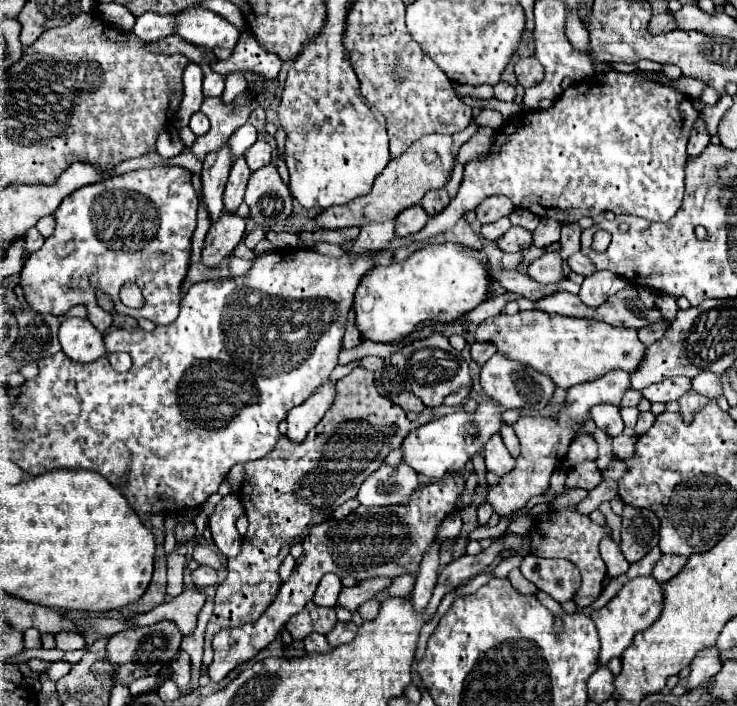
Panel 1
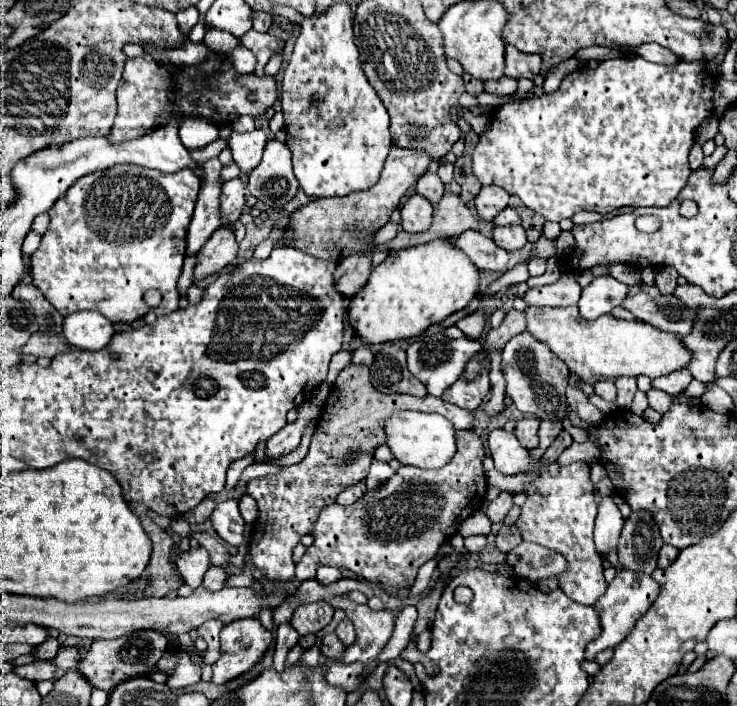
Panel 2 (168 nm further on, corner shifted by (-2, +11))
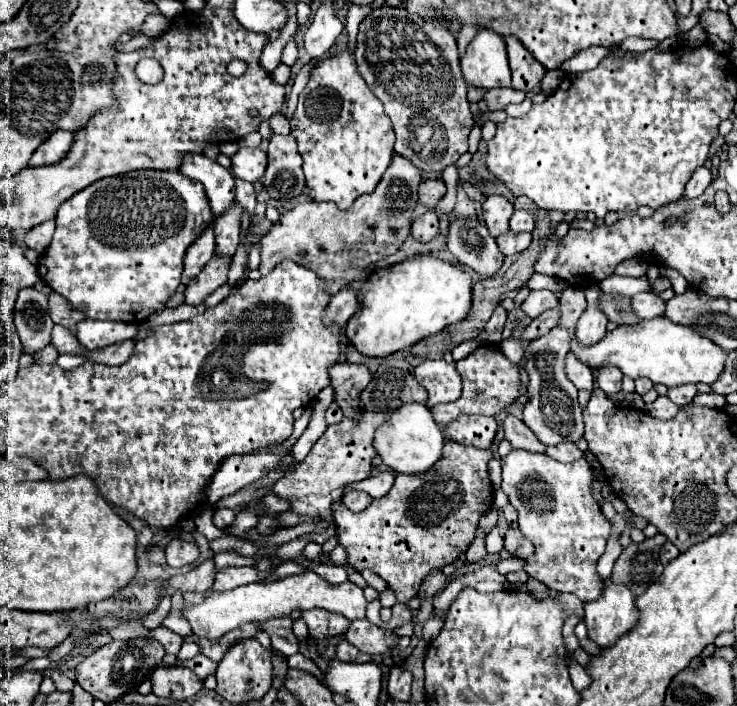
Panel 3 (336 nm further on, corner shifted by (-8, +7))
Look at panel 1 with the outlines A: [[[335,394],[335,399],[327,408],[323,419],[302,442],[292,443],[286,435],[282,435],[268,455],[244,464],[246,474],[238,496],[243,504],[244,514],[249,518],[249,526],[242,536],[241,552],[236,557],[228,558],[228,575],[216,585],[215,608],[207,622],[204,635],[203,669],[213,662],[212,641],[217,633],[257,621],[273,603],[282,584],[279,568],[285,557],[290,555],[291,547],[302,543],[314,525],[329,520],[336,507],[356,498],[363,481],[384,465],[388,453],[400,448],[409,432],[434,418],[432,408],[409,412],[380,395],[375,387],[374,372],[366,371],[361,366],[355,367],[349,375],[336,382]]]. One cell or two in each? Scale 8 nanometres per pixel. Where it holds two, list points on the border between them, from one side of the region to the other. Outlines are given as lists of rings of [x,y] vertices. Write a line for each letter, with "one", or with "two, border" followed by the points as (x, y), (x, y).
A: one

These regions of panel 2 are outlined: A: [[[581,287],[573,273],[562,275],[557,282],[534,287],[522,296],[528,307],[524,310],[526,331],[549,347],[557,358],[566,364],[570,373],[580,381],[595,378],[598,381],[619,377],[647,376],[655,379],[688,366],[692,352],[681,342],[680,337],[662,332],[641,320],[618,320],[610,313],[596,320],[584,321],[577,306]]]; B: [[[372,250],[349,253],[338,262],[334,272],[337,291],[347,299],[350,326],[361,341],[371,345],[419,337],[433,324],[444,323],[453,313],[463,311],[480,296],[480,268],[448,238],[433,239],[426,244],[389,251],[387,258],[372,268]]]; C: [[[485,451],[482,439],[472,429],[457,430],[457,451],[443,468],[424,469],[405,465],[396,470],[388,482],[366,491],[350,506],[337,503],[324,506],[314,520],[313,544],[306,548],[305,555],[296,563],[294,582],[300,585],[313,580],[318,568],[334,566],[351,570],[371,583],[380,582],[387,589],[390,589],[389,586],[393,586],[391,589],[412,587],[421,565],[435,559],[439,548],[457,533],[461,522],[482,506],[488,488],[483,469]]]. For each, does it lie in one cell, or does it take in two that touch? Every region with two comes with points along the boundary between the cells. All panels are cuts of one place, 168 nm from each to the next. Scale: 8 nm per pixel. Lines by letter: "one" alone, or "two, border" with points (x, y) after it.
A: two, border (576, 305), (552, 306), (528, 306)
B: two, border (372, 268), (363, 285), (347, 300)
C: one

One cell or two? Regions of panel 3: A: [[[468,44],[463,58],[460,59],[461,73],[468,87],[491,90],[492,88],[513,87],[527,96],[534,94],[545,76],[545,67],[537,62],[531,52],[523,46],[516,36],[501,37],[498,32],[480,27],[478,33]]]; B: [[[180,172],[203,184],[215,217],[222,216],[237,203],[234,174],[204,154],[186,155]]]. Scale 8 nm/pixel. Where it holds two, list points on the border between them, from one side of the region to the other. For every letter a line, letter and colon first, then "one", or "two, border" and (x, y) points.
A: two, border (504, 37), (503, 41), (512, 86)
B: one

